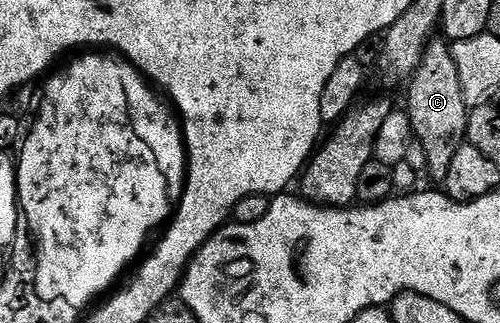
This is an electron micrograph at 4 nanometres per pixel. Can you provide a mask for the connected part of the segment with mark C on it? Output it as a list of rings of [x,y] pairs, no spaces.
[[[435,40],[428,44],[414,77],[409,79],[409,86],[408,113],[414,129],[414,138],[420,144],[420,148],[424,148],[425,173],[431,174],[438,184],[445,183],[448,167],[456,156],[456,148],[460,148],[467,141],[466,126],[470,122],[470,110],[462,95],[460,72],[456,72],[454,67],[454,56],[449,41]]]

